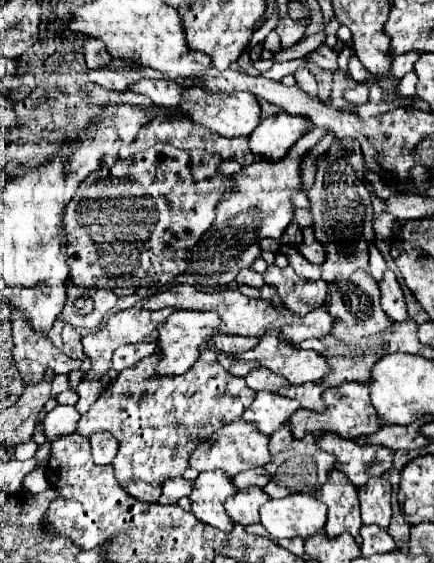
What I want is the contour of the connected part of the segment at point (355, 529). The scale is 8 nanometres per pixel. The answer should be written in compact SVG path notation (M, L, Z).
M335 468L329 470L327 482L315 492L315 498L327 504L325 532L329 534L329 538L341 532L349 532L357 542L361 542L357 488L349 482L349 478L345 478L345 474Z

